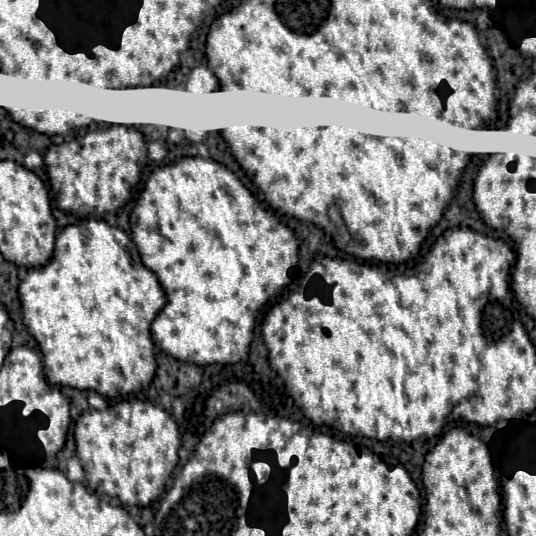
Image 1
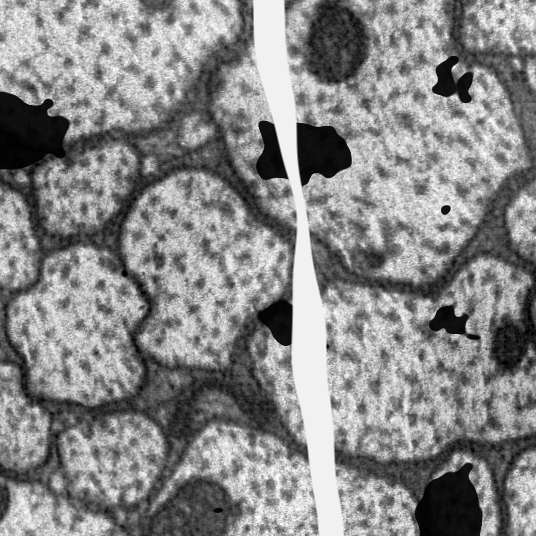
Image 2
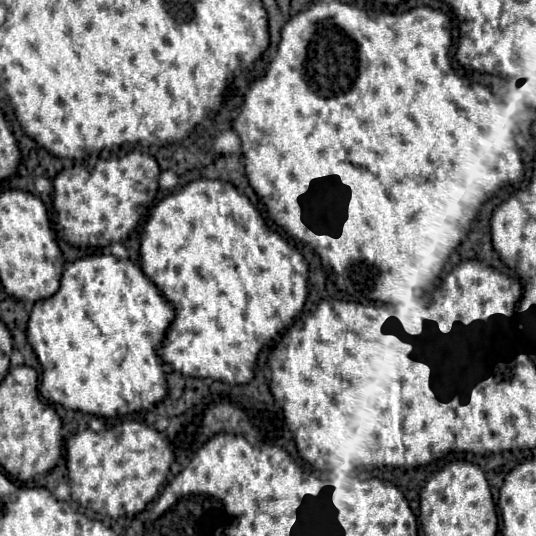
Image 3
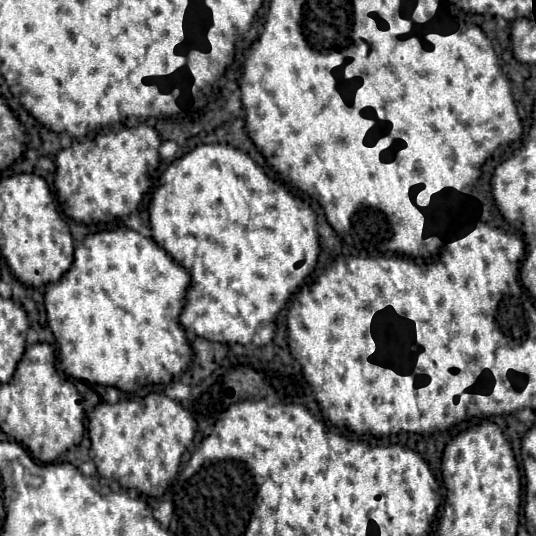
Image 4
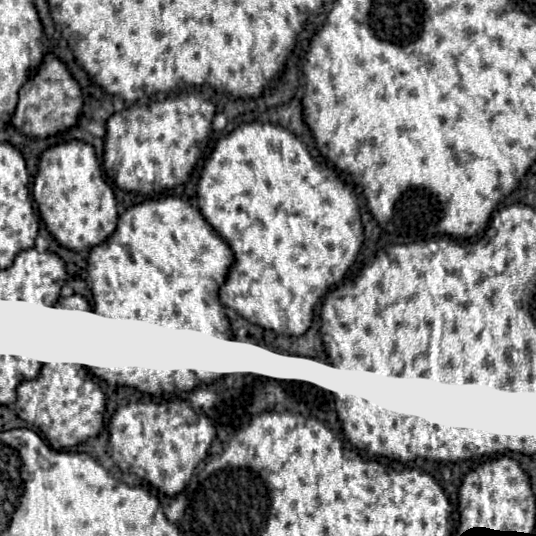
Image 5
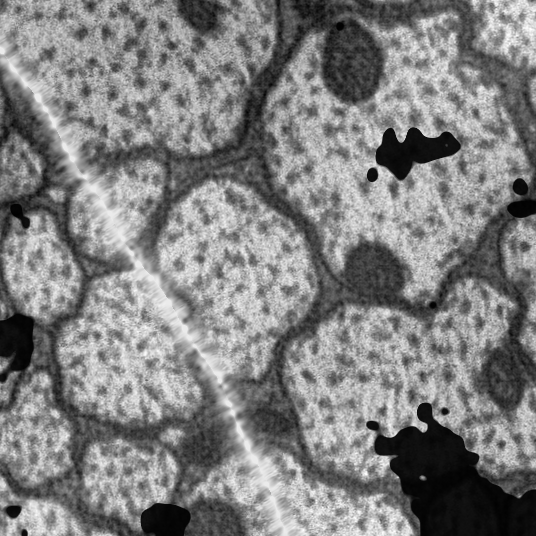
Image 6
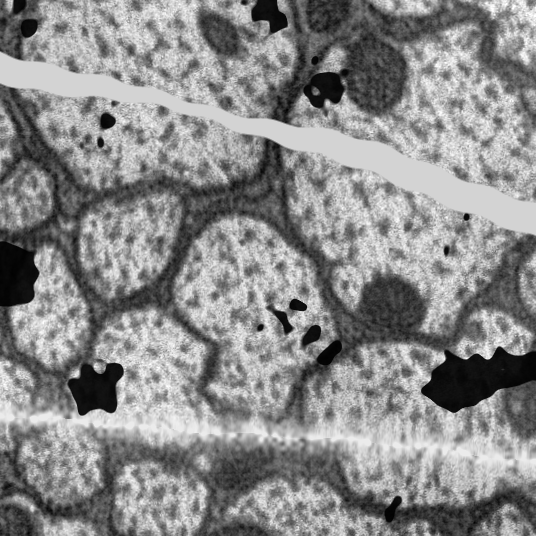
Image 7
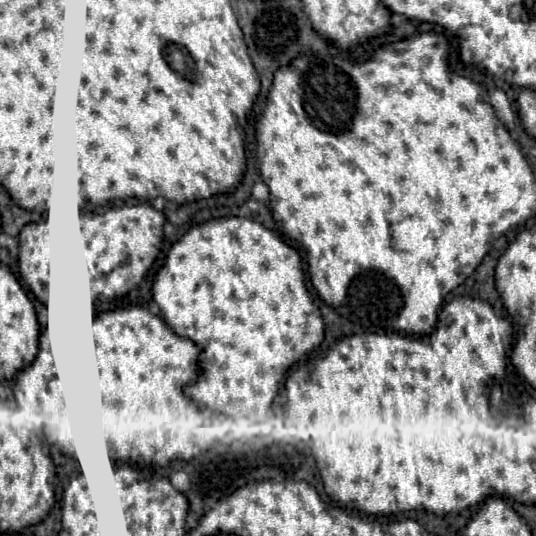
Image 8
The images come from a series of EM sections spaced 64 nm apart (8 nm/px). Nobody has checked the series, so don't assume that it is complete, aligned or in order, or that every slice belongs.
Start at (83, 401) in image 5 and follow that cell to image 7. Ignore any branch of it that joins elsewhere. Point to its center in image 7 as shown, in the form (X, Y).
(64, 464)

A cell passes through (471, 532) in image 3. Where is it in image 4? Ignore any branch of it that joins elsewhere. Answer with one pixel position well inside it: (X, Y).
(476, 532)

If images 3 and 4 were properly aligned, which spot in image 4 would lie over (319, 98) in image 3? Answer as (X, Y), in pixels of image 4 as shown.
(310, 51)

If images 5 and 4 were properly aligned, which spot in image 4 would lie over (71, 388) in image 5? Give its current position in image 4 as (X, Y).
(50, 392)

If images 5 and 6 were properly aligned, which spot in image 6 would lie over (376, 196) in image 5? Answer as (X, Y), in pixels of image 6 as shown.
(329, 245)

